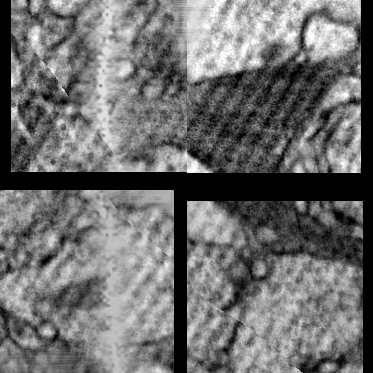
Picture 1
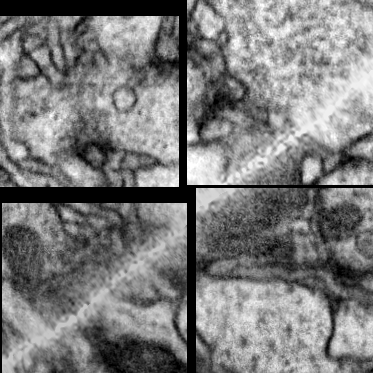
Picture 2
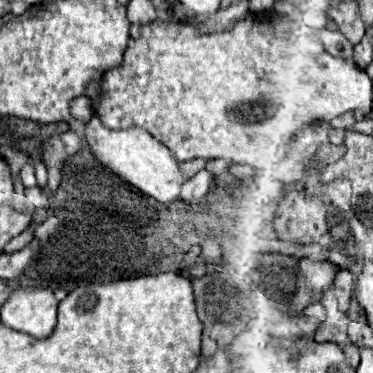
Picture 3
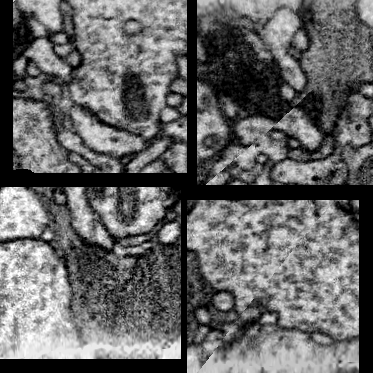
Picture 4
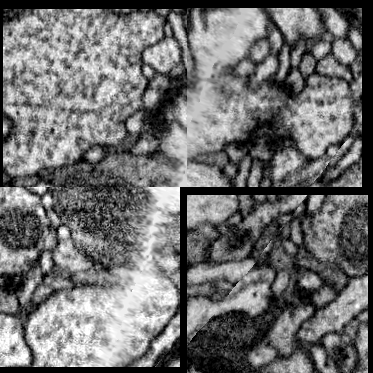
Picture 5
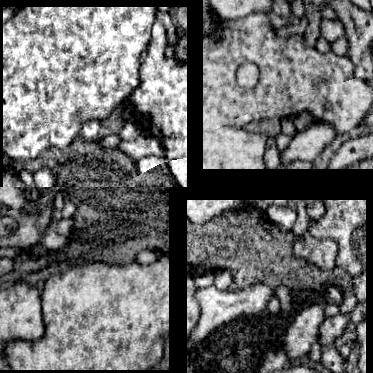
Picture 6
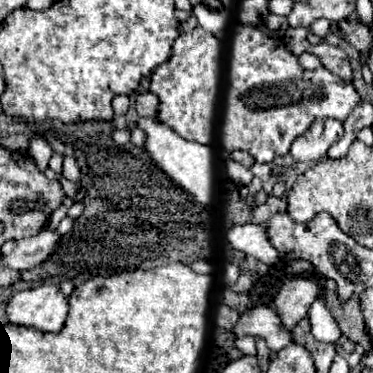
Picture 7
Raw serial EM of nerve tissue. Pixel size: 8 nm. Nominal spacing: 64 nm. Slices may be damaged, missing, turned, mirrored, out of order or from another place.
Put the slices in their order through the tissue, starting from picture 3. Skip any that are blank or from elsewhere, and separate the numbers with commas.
3, 1, 7, 4, 6, 2, 5

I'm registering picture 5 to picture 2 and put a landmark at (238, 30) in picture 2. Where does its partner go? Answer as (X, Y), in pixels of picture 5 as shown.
(130, 64)

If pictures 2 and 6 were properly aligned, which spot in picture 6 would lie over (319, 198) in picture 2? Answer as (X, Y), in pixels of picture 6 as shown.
(25, 195)

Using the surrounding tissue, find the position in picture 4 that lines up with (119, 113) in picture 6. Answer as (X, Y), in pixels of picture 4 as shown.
(251, 315)

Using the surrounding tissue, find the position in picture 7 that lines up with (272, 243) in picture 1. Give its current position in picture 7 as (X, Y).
(103, 129)

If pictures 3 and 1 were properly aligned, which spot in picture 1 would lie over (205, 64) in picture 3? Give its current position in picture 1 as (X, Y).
(149, 314)

